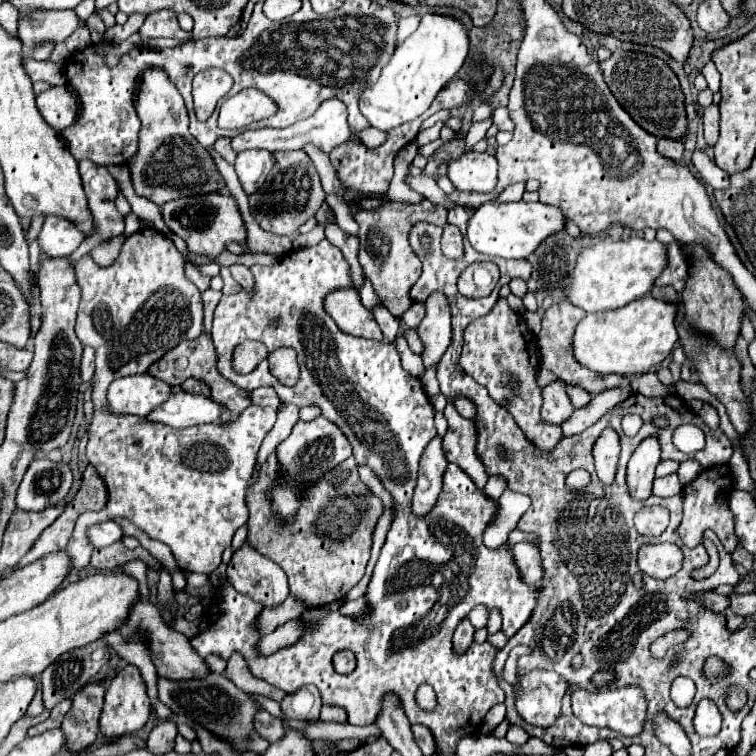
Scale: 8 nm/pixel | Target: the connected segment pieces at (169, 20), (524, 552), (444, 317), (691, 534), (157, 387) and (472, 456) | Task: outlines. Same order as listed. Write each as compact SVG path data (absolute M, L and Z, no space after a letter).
M160 10L160 12L150 14L148 20L142 24L140 38L142 42L146 42L146 38L148 40L152 38L182 38L184 40L184 38L190 38L190 34L178 26L176 12Z
M518 542L512 546L512 556L524 582L530 586L538 584L543 574L538 550L528 542Z
M432 292L426 300L426 318L418 326L418 336L424 342L424 366L434 366L440 362L442 354L450 346L450 308L448 298L442 292Z
M728 464L713 465L705 468L700 475L692 481L692 484L688 484L684 490L682 490L682 498L684 498L684 518L682 518L682 524L678 528L680 532L680 538L684 542L684 546L688 548L696 548L700 544L704 544L704 538L702 538L702 532L706 528L713 530L718 536L719 540L722 540L726 552L734 552L734 548L738 546L738 538L734 534L734 520L732 520L732 512L728 507L728 495L734 488L734 478L730 474L730 468Z
M150 374L116 378L106 390L106 408L116 416L146 416L158 408L170 396L170 392L172 388L166 382Z
M448 402L444 408L444 416L448 420L448 432L442 438L442 450L448 462L458 464L476 484L478 490L486 486L486 470L484 464L476 456L476 428L472 420L462 418L454 404Z

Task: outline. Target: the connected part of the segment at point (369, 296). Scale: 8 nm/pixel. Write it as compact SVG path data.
M364 278L364 284L360 284L360 288L358 288L358 294L360 294L360 300L362 300L362 304L366 306L366 308L370 308L372 310L372 306L374 304L380 304L380 300L376 298L376 292L374 292L374 288L372 288L372 284Z

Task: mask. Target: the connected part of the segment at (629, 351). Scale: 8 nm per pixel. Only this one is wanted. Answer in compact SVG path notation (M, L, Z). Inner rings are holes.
M642 296L620 310L586 314L574 330L572 354L576 354L578 364L598 374L646 374L664 362L678 342L674 318L676 306L652 296Z

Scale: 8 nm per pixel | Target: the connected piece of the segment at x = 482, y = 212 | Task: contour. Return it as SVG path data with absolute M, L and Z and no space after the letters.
M486 202L482 204L472 218L468 220L468 232L466 238L470 240L472 248L488 254L488 256L500 256L500 258L526 258L532 254L532 250L538 248L538 244L548 238L550 234L564 230L566 218L562 216L562 210L550 204L542 202Z

